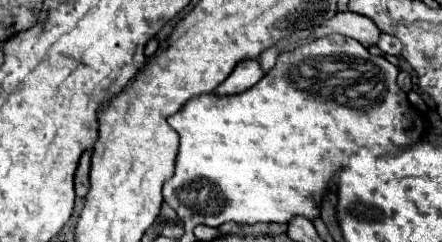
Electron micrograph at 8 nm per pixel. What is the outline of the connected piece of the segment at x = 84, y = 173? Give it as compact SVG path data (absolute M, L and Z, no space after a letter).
M86 151L80 157L80 165L78 165L78 171L76 171L76 177L74 177L78 197L86 197L86 193L90 189L90 155L92 155L92 151Z

